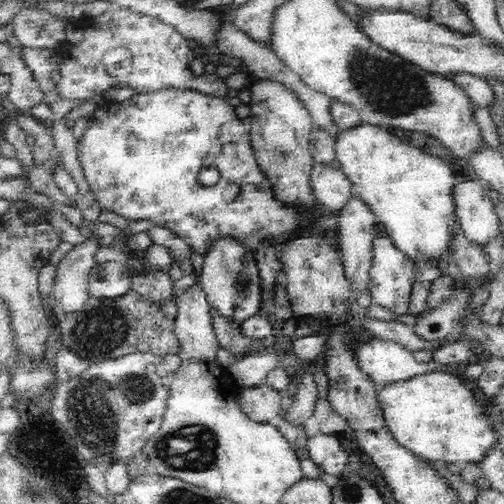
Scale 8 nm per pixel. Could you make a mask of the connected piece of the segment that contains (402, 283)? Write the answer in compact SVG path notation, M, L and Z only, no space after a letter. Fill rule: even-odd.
M380 228L372 251L374 251L374 258L372 258L372 268L370 268L367 284L372 303L380 305L396 315L408 314L411 288L415 282L418 264L410 261L405 254L394 247L392 242L384 237Z

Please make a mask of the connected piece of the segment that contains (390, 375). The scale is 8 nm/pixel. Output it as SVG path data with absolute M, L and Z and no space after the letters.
M378 337L358 345L357 355L362 371L370 375L379 389L428 372L428 363L418 362L414 351Z

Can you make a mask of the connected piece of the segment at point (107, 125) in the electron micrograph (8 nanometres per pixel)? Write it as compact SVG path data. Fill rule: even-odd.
M163 88L153 93L136 93L118 104L110 104L108 111L100 111L98 114L95 114L94 120L89 119L89 124L82 138L77 140L78 156L84 175L89 183L90 191L96 196L98 203L103 207L104 211L121 214L130 221L147 220L154 223L156 226L168 228L175 234L178 234L179 238L182 238L190 248L196 249L198 253L202 253L203 255L208 250L208 247L210 247L210 244L214 242L216 238L220 238L220 236L232 236L254 250L254 248L260 244L262 238L268 238L273 244L282 244L282 242L286 242L287 239L290 239L292 235L296 234L300 227L305 226L313 226L315 231L322 231L322 234L326 234L326 231L330 230L333 230L335 234L337 234L338 218L332 216L324 206L320 205L318 210L314 211L314 222L307 222L306 213L288 209L286 206L282 205L282 203L274 199L270 180L266 179L266 176L256 163L255 154L251 145L250 127L251 121L249 118L239 119L236 115L235 107L230 105L226 98L202 94L201 91L194 89L180 90L177 88ZM211 167L215 167L216 170L218 170L220 180L218 180L216 185L211 187L201 186L197 180L198 174L203 169L209 169Z

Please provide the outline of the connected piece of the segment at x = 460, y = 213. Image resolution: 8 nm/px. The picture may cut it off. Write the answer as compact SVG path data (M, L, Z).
M478 181L458 183L454 199L456 218L468 240L486 246L499 236L499 218L494 212L494 202Z

